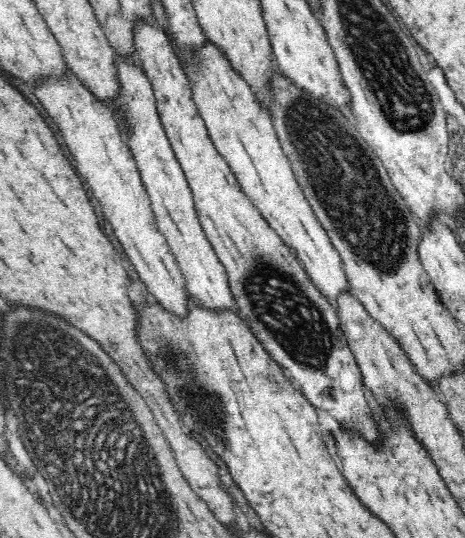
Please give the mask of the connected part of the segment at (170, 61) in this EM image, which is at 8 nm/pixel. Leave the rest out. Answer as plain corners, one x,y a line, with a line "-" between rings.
135,20
133,41
137,58
151,83
161,124
191,187
201,228
229,274
229,287
234,296
237,315
248,323
257,341
263,345
272,360
286,370
315,409
327,412
340,424
340,428
346,428
351,432
356,430
369,444
377,444
381,433
377,429
375,417
371,415
372,404
364,386
363,375
343,335
336,313
337,308
311,283
311,278
305,273
296,256
290,248
283,246
277,232
265,222
265,218
259,214
259,209
247,198
227,161
214,146
203,117
194,103
191,85
183,71
182,62
175,55
163,29
146,20

